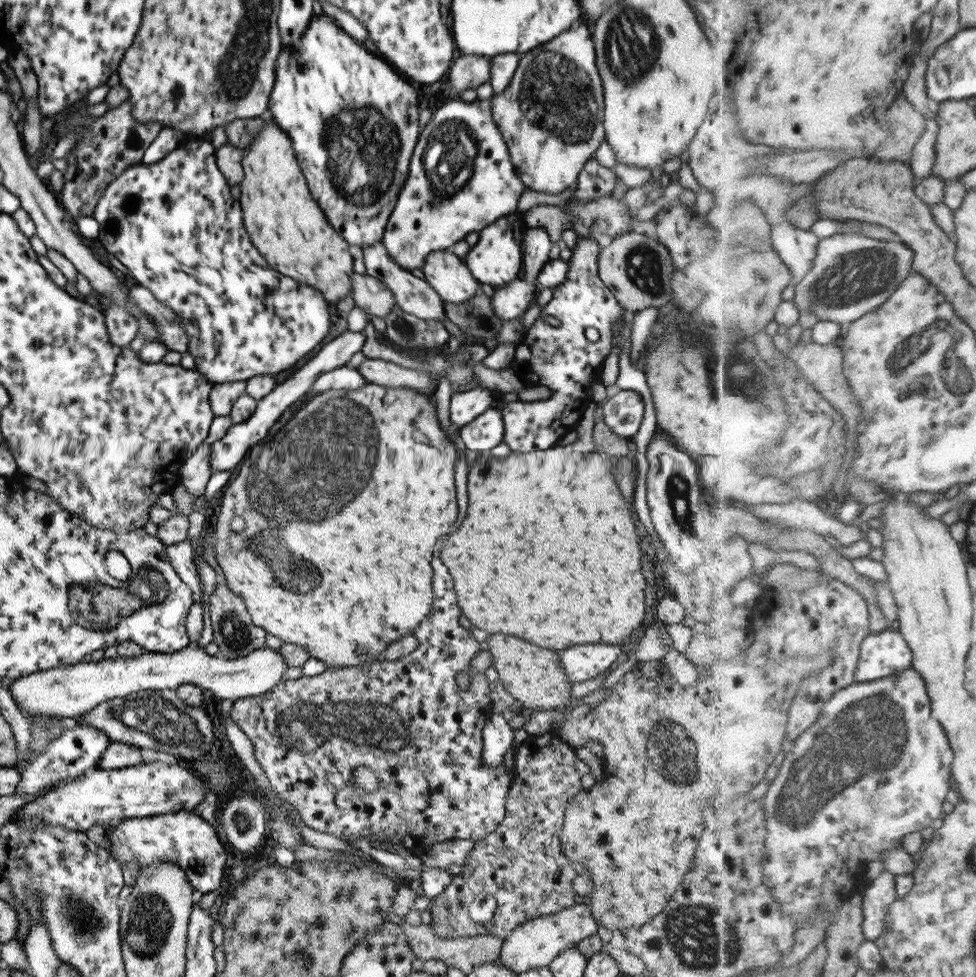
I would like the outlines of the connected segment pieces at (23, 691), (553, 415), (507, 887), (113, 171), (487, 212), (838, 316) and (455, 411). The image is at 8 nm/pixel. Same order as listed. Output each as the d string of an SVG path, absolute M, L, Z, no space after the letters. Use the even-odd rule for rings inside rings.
M187 646L173 653L143 652L136 658L104 658L98 662L77 664L35 671L11 679L7 688L23 717L78 717L109 699L141 690L175 690L181 684L194 684L210 690L220 699L256 697L281 681L287 664L278 650L261 648L245 657L224 659L209 655L202 648Z
M579 239L571 249L567 261L565 280L552 287L551 299L539 316L551 316L559 320L555 326L536 318L515 345L511 369L524 385L545 386L551 395L540 401L508 402L500 410L503 422L502 441L512 450L527 453L555 446L567 432L577 430L583 410L593 402L591 385L600 379L602 362L613 343L613 323L623 316L611 291L599 280L597 274L598 244L592 239ZM585 328L595 328L599 337L595 342L585 338Z
M551 730L540 736L527 735L526 739L515 748L515 758L513 758L513 772L511 772L510 785L506 794L504 802L504 817L501 822L492 833L489 833L485 838L481 838L480 841L473 842L472 852L469 854L469 859L461 864L463 872L452 876L451 882L449 882L447 888L442 890L437 896L429 898L427 908L424 908L430 913L431 929L435 931L435 935L441 938L459 938L459 937L473 937L477 935L489 934L489 936L497 936L497 938L504 939L511 930L515 929L517 925L523 924L525 920L531 920L531 918L537 918L537 916L545 916L545 914L553 914L553 912L561 912L563 908L569 908L569 906L575 905L575 891L571 887L571 880L577 876L573 869L573 864L566 858L560 850L559 838L557 838L557 832L563 824L563 810L569 800L572 800L573 796L577 792L581 792L581 775L579 771L573 767L576 756L574 749L563 742L556 734Z
M128 100L116 108L109 109L96 117L84 130L75 149L65 156L63 187L60 204L72 221L83 216L92 216L98 198L107 187L107 183L119 177L128 167L141 164L145 148L153 142L162 127L158 123L138 124L130 116Z
M449 98L433 112L433 118L418 134L409 160L409 176L397 195L380 242L397 265L411 272L413 268L421 268L429 252L448 250L469 232L479 233L497 218L516 212L515 204L523 188L523 183L515 175L499 130L493 123L489 100L475 98L472 102L463 102L459 98Z
M859 234L833 235L819 244L811 272L797 284L795 303L800 311L815 311L819 320L850 324L877 310L911 272L915 252L903 242L883 242Z
M476 383L468 388L451 391L448 403L448 417L451 424L460 427L471 422L477 414L491 408L492 399L490 390Z

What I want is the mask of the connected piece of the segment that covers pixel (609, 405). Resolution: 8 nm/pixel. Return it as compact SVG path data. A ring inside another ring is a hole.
M620 389L603 401L602 421L613 433L629 440L643 420L643 401L634 390Z

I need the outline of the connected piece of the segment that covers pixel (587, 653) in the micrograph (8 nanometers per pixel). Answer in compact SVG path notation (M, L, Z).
M599 644L573 646L561 652L559 665L563 667L569 681L583 682L595 678L600 672L607 671L621 653L619 646Z

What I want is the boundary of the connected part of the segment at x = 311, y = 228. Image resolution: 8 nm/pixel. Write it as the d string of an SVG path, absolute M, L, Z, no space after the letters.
M268 115L263 117L264 126L260 134L249 142L249 146L243 148L241 152L243 180L238 184L240 188L238 201L244 230L251 244L273 270L321 292L323 300L329 306L333 306L335 302L345 298L347 292L351 291L351 279L349 278L353 274L355 252L337 232L332 230L324 212L311 198L305 177L300 172L297 160L294 158L295 153L291 148L289 138L286 138L281 130L278 130L278 127L272 122L272 118Z

